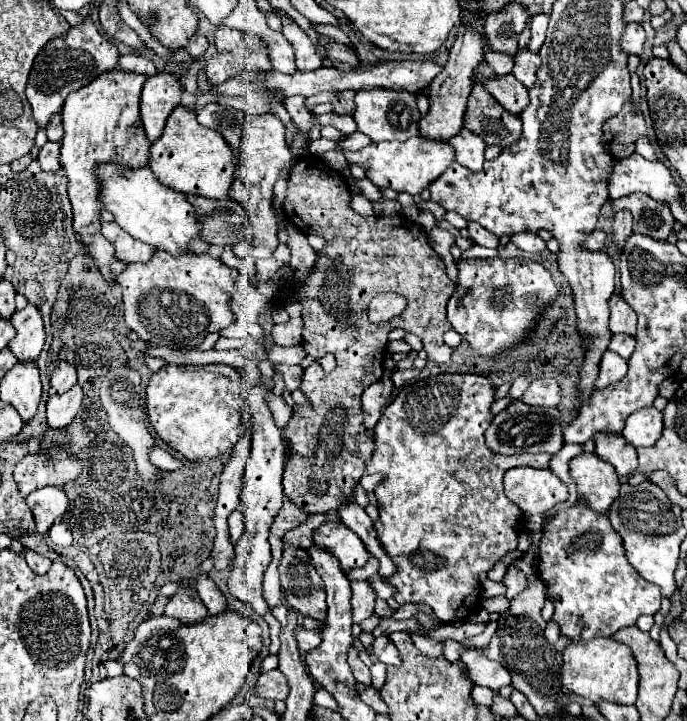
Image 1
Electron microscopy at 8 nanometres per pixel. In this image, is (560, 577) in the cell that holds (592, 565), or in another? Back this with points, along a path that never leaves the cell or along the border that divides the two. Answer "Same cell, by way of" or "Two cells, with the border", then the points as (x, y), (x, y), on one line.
Same cell, by way of (588, 572)

